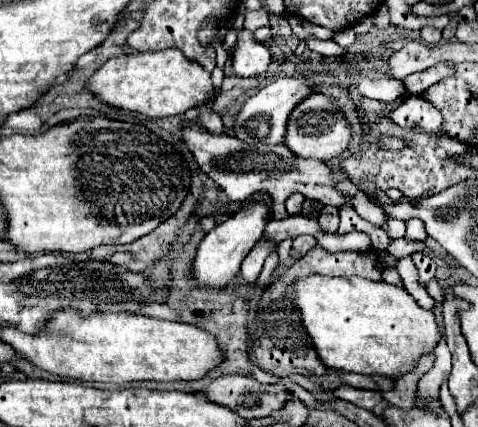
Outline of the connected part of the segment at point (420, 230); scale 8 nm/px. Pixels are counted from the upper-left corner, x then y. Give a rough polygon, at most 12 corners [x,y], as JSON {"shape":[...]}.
{"shape":[[408,219],[406,239],[424,239],[420,219]]}

